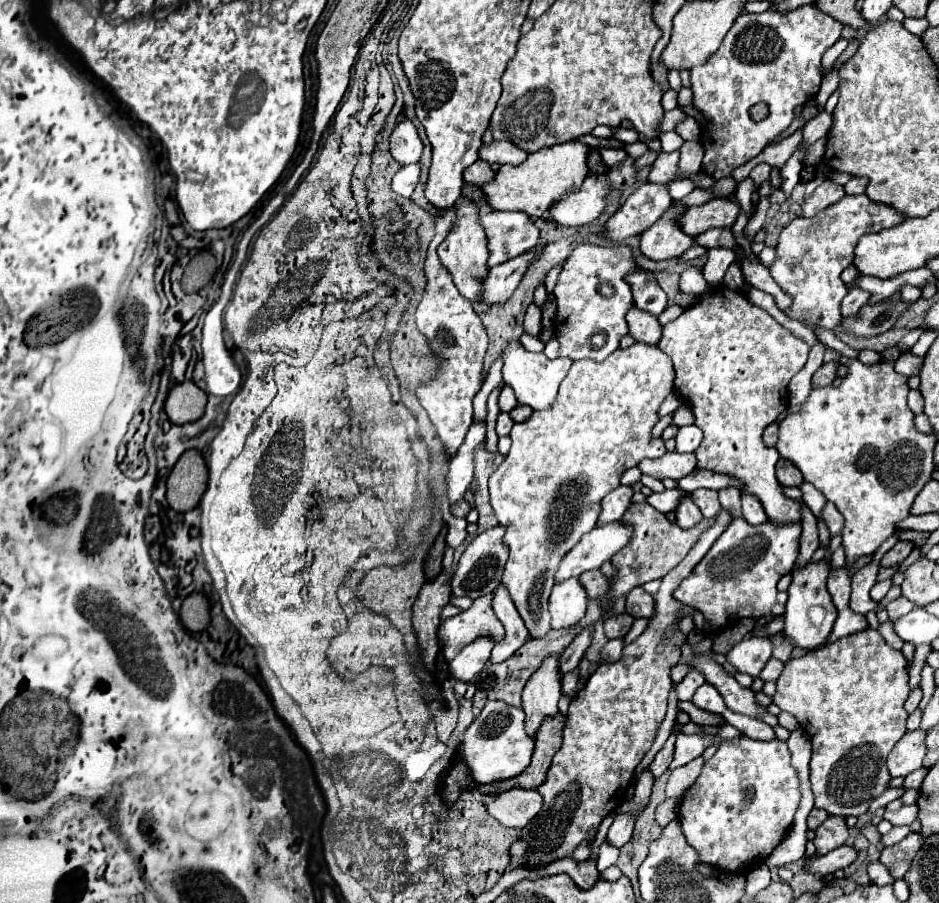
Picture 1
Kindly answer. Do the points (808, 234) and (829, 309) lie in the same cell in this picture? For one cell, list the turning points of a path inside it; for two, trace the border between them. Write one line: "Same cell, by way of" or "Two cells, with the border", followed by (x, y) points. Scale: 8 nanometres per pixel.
Same cell, by way of (821, 262), (823, 294)

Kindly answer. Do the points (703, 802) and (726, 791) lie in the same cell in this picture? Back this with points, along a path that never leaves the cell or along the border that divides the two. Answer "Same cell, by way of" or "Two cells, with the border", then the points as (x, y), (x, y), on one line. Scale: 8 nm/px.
Same cell, by way of (709, 793)

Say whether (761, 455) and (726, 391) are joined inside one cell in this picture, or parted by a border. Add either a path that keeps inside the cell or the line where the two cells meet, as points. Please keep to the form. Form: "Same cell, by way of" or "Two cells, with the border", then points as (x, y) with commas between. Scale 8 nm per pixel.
Same cell, by way of (749, 415)

